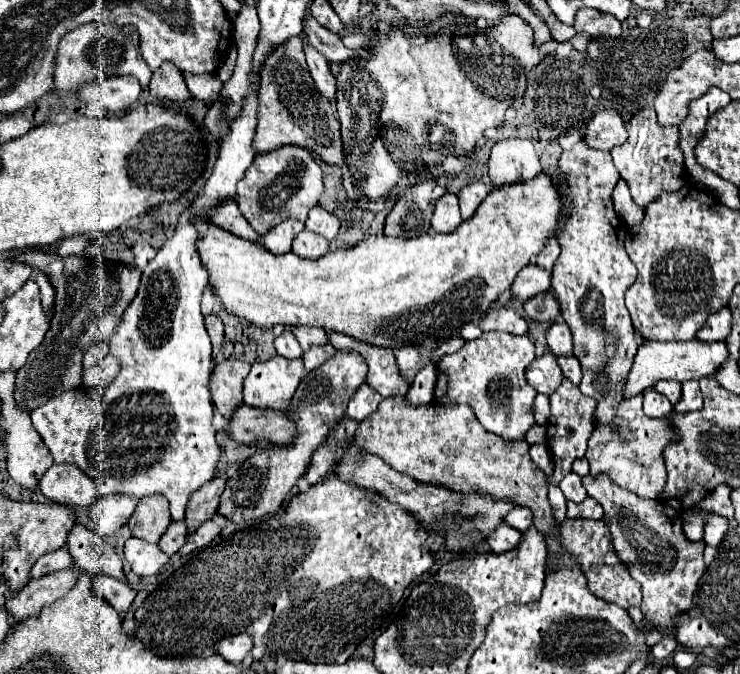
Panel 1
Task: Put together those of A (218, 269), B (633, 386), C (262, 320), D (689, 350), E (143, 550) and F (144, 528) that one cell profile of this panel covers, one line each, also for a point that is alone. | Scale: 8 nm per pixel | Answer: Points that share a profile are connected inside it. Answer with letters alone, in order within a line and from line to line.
A C
B D
E
F

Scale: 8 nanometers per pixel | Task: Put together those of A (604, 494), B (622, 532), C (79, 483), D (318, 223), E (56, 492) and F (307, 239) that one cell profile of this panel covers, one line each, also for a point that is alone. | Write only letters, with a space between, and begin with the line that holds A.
A B
C E
D
F

